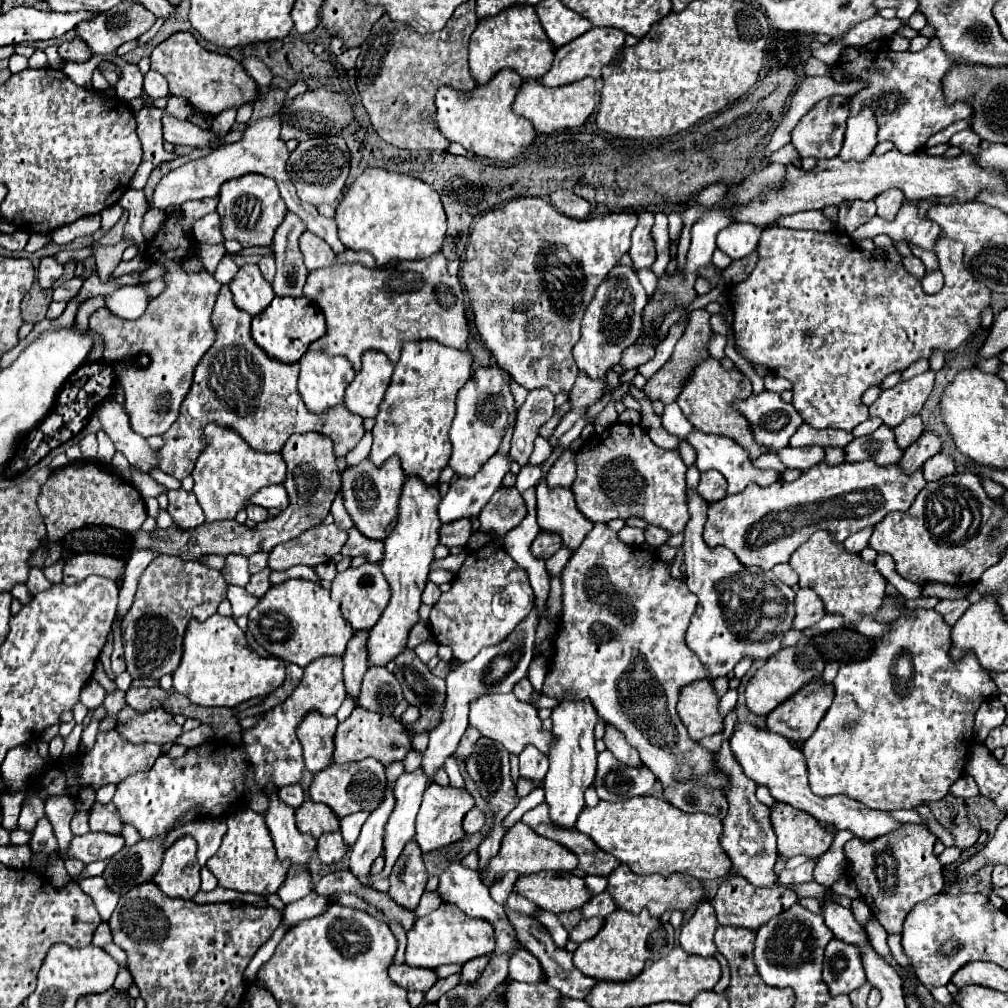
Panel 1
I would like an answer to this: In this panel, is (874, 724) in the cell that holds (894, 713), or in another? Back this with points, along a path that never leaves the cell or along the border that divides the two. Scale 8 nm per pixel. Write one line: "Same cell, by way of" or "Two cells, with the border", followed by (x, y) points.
Same cell, by way of (886, 724)

